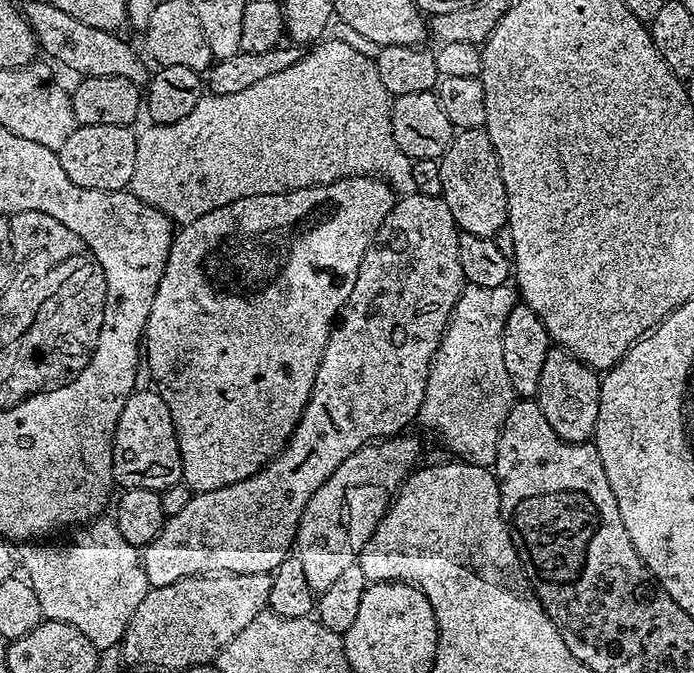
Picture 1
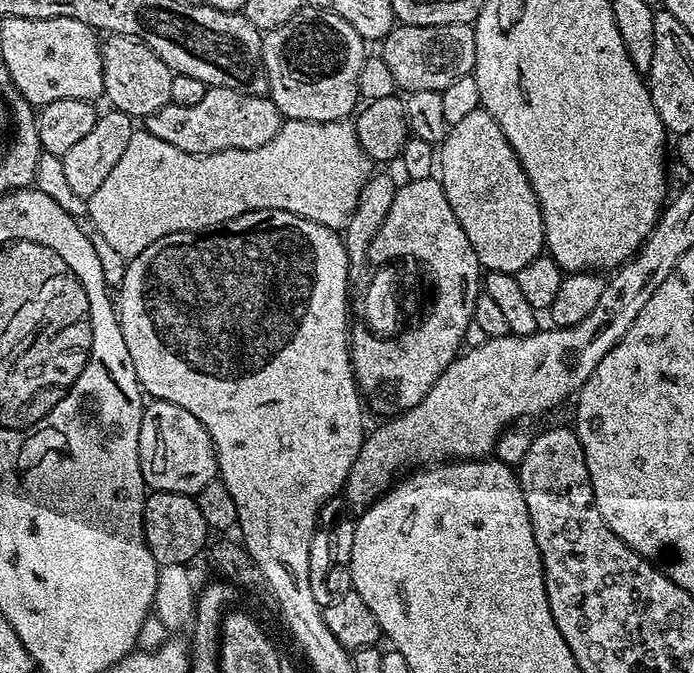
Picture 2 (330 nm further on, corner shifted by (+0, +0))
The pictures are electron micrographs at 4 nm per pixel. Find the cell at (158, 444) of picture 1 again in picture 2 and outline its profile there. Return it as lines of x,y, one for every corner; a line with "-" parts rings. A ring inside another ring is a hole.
153,399
142,414
142,426
138,434
138,458
145,485
152,492
173,492
195,497
206,482
217,479
216,447
202,422
174,406
174,402

